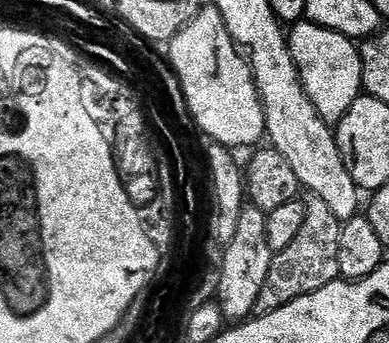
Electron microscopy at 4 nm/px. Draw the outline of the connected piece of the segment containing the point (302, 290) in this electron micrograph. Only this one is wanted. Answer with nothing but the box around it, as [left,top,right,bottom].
[253,197,341,315]

